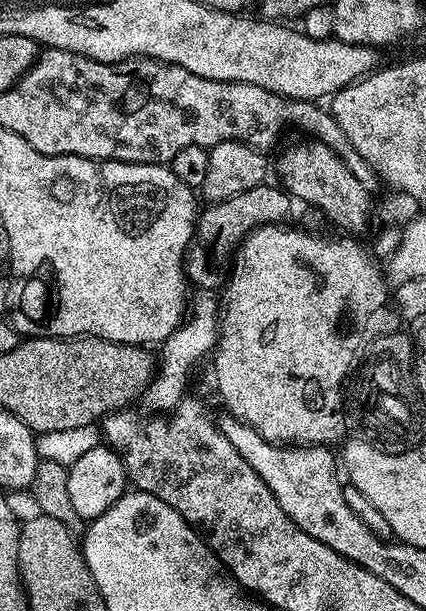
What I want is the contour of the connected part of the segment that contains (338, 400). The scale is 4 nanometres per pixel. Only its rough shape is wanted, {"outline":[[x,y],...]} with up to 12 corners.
{"outline":[[254,229],[211,353],[229,417],[346,436],[341,384],[390,300],[353,235]]}

